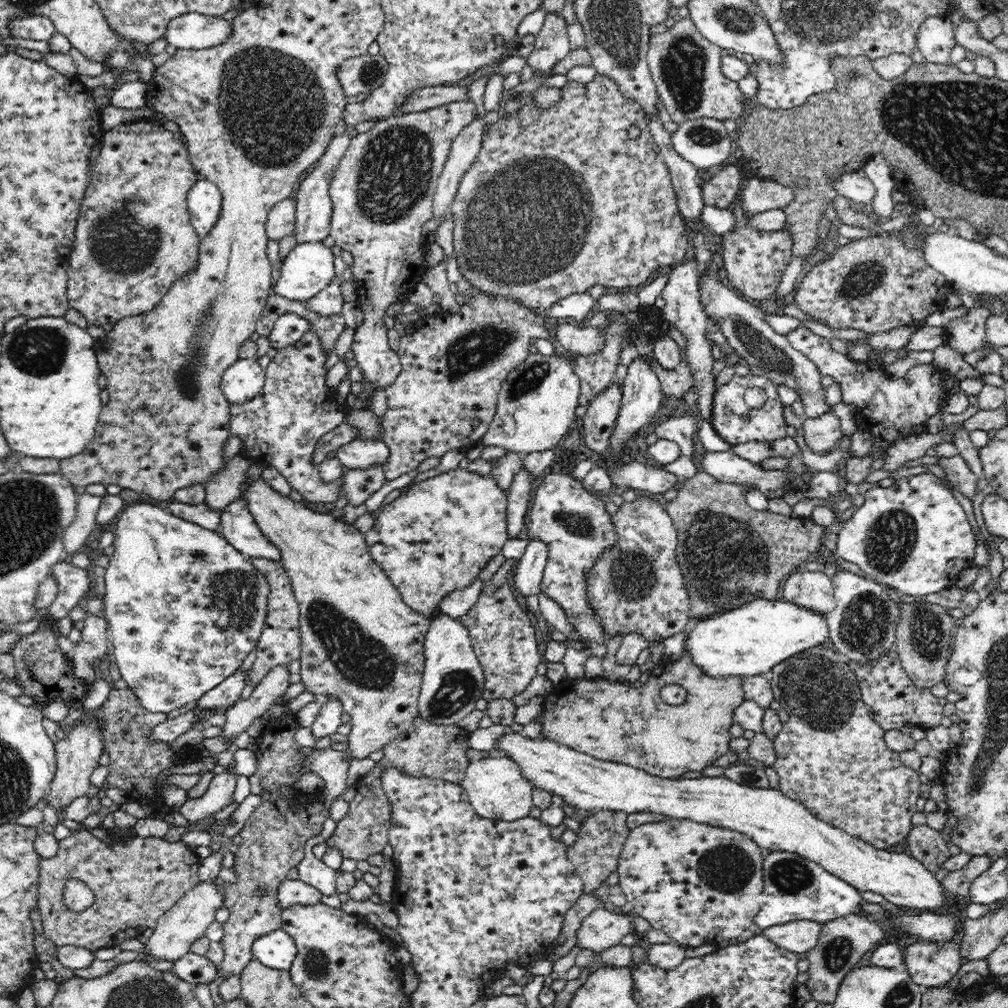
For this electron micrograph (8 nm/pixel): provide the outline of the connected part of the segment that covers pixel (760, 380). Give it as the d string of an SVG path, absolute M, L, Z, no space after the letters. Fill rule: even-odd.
M734 375L723 386L716 388L714 404L711 416L711 424L714 430L731 445L756 442L774 442L788 435L787 424L783 417L784 404L775 386L766 376L748 375L740 377ZM758 387L764 390L768 399L760 408L750 408L744 401L744 394L748 388Z

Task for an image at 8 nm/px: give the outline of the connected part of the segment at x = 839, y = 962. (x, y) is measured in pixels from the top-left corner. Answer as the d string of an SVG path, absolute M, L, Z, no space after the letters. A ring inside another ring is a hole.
M856 913L822 923L822 930L818 936L818 944L808 950L809 977L805 982L811 992L812 999L818 1003L832 1004L836 998L838 988L848 972L854 970L854 966L860 962L860 958L872 950L884 936L888 934L888 927L884 926L884 919L872 917L872 915L860 915Z

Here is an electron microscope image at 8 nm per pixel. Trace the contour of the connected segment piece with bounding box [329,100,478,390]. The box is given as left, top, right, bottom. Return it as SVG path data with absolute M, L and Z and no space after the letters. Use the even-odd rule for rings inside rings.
M466 100L377 121L369 132L353 138L346 154L339 160L338 168L334 170L329 191L333 208L329 236L334 239L336 246L350 252L353 257L353 280L358 292L356 302L364 313L363 325L355 330L350 350L365 381L377 387L377 390L390 387L401 370L397 352L388 345L387 328L382 318L390 304L396 304L400 298L409 296L416 284L422 282L429 268L426 254L431 244L420 238L422 224L433 218L433 197L438 190L438 180L451 152L451 145L456 136L474 121L477 109L473 102Z

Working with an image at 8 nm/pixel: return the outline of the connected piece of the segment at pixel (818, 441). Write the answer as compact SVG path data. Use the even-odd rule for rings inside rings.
M833 411L818 418L805 417L803 430L808 448L815 453L824 454L833 451L841 442L840 421Z

